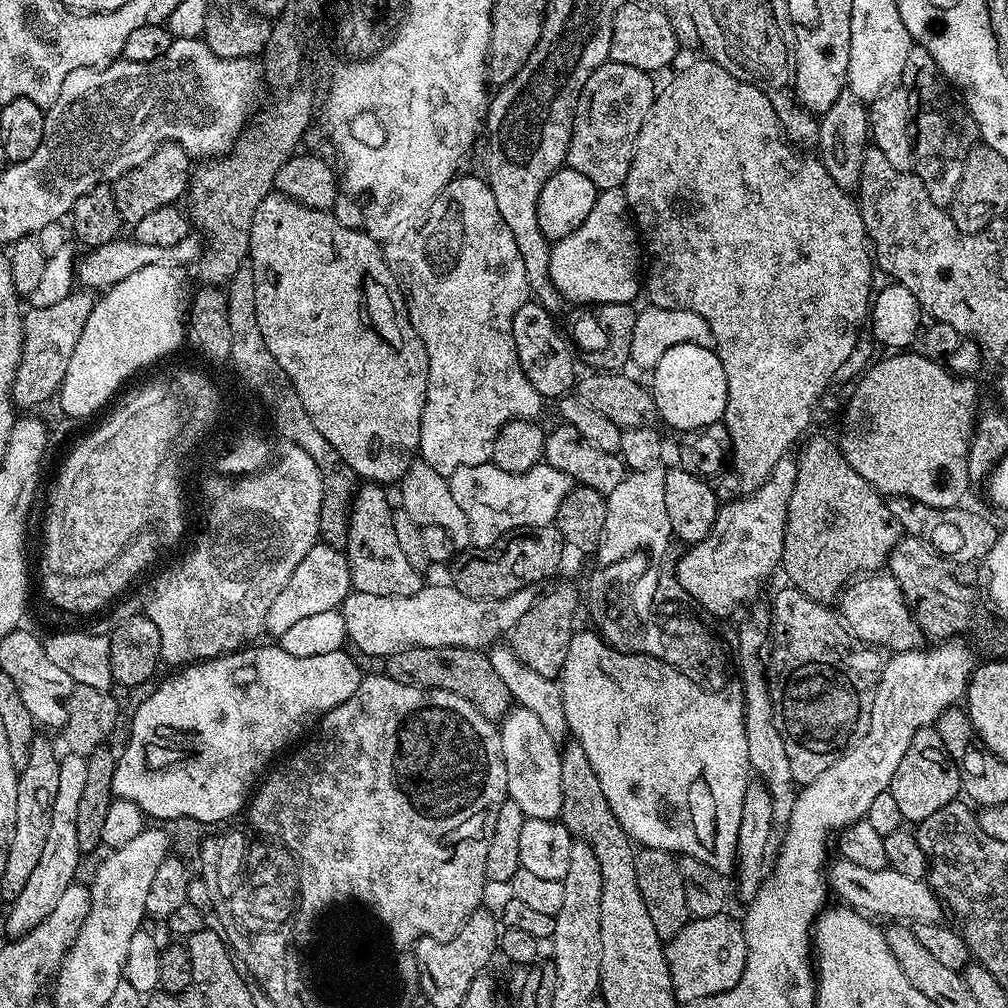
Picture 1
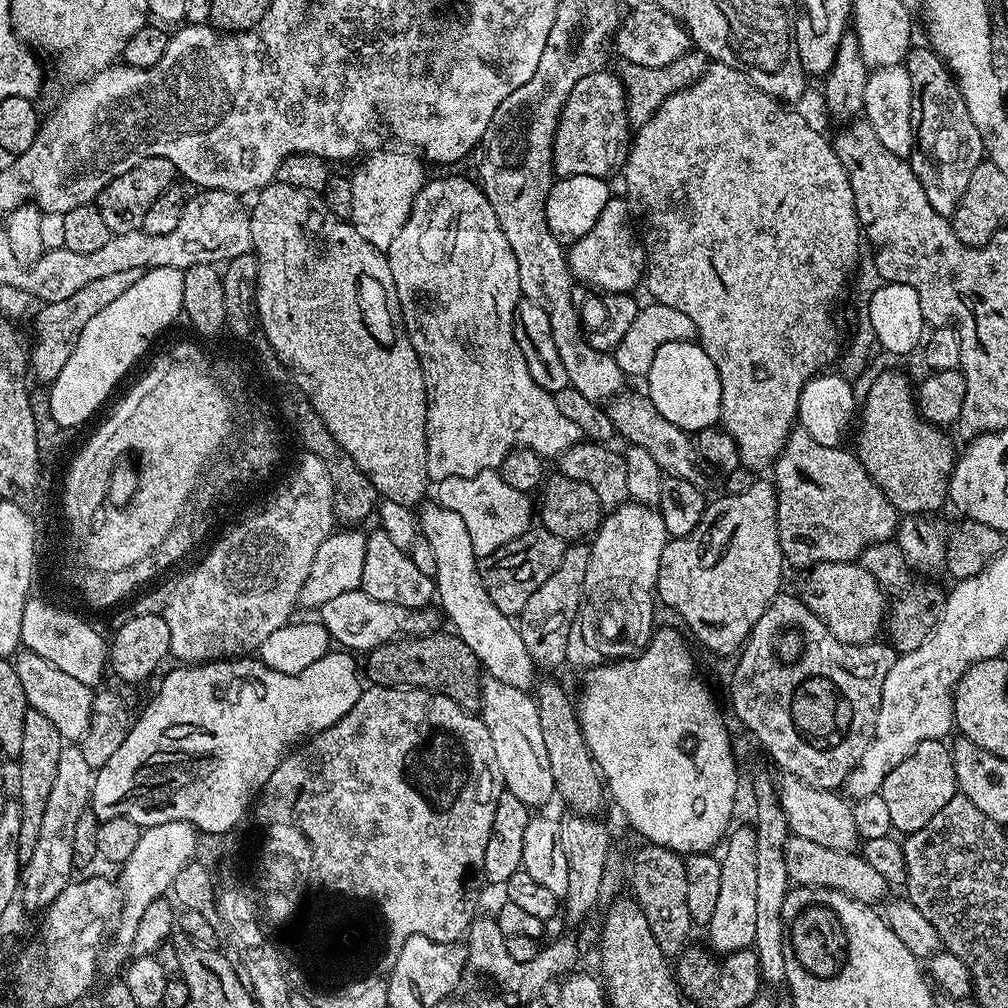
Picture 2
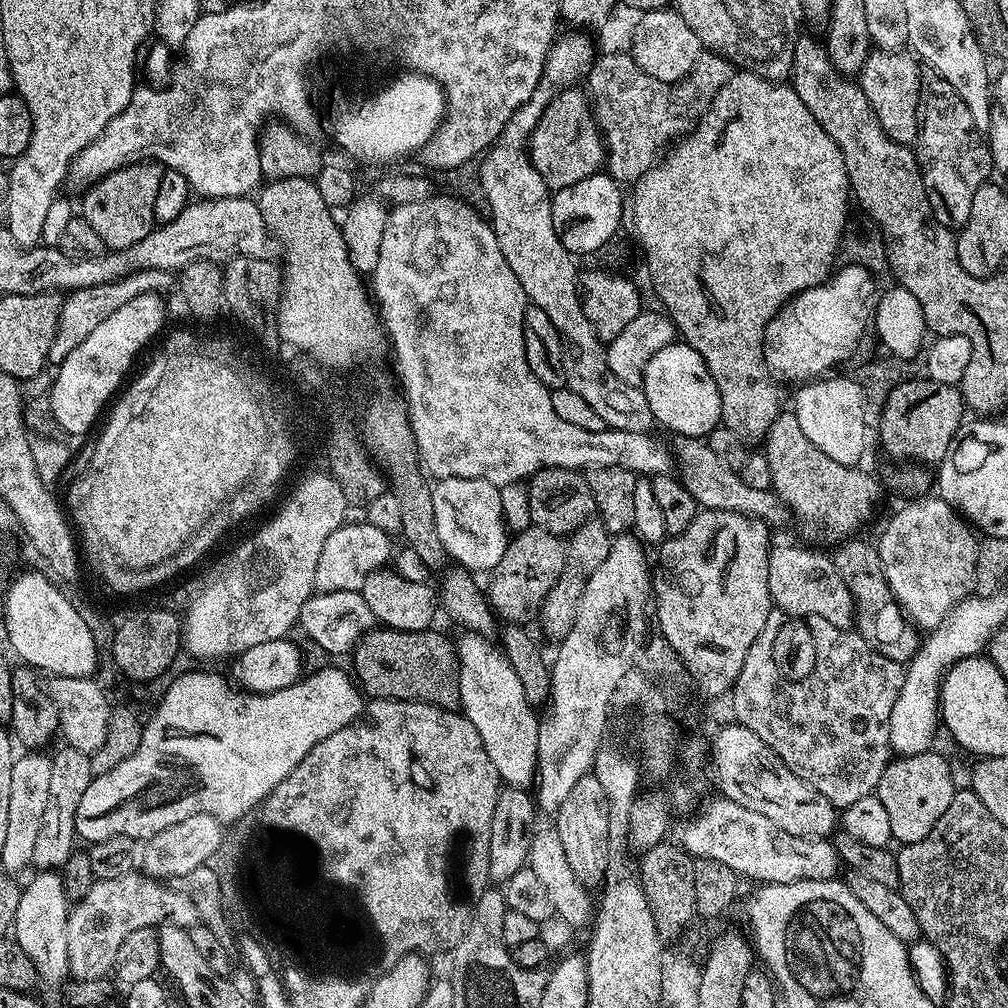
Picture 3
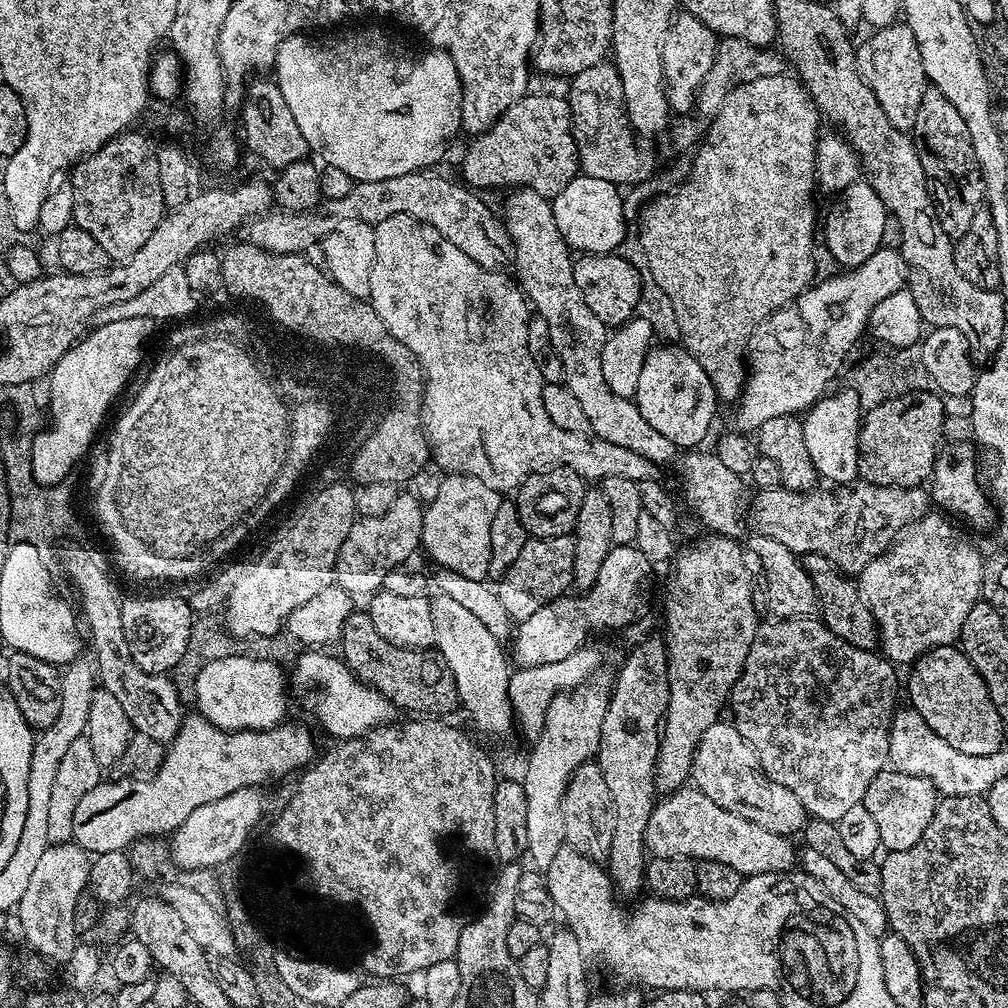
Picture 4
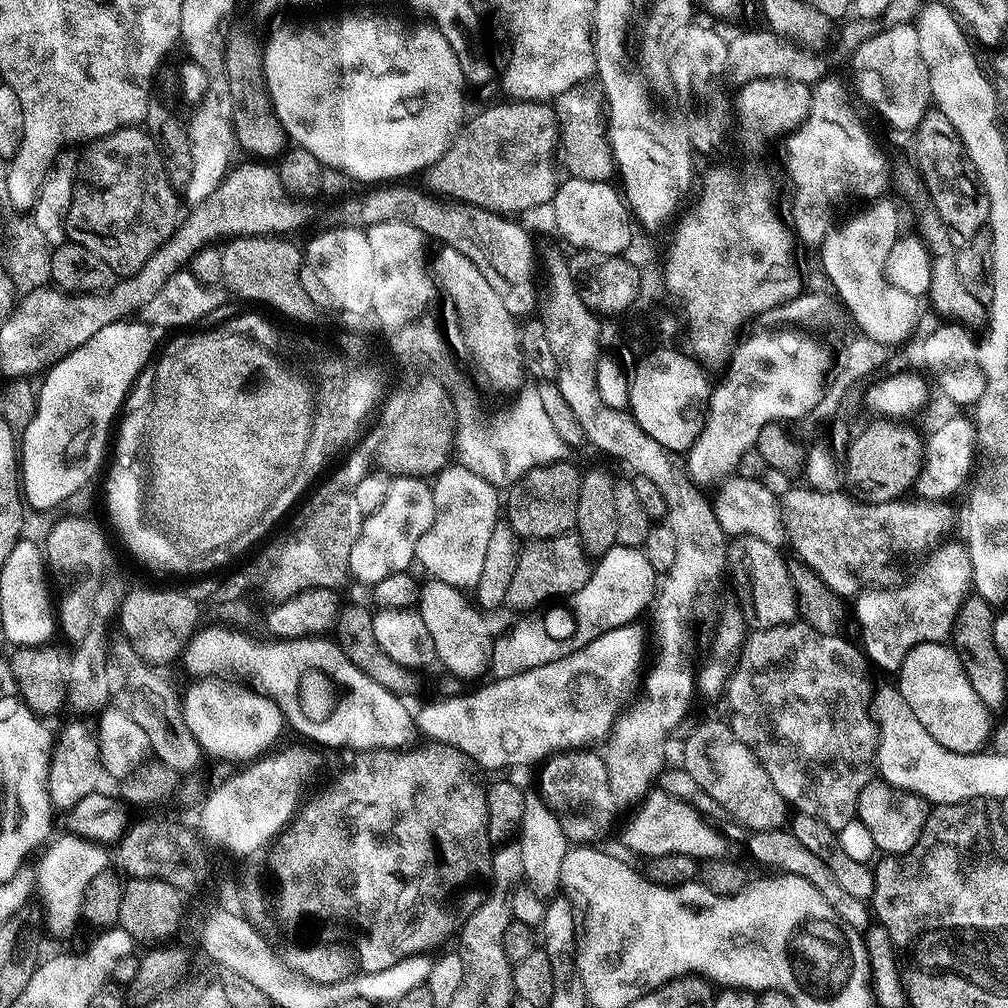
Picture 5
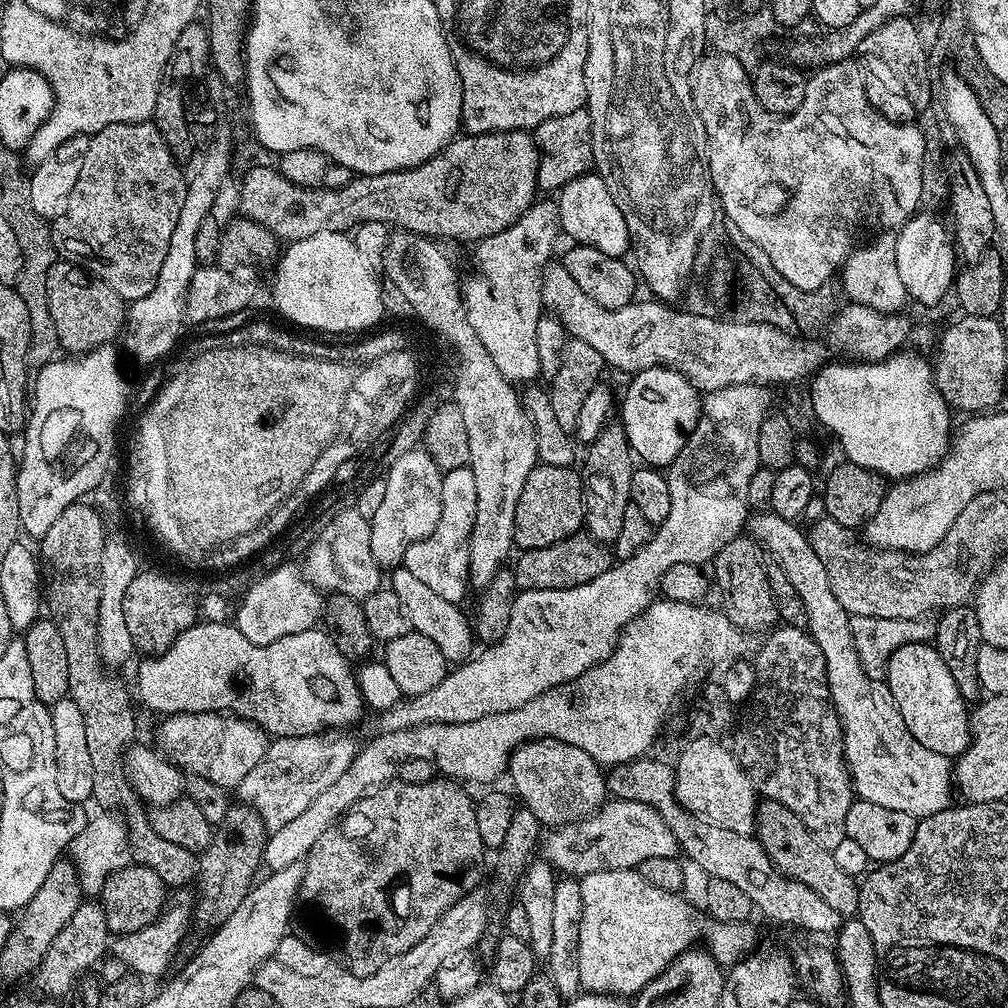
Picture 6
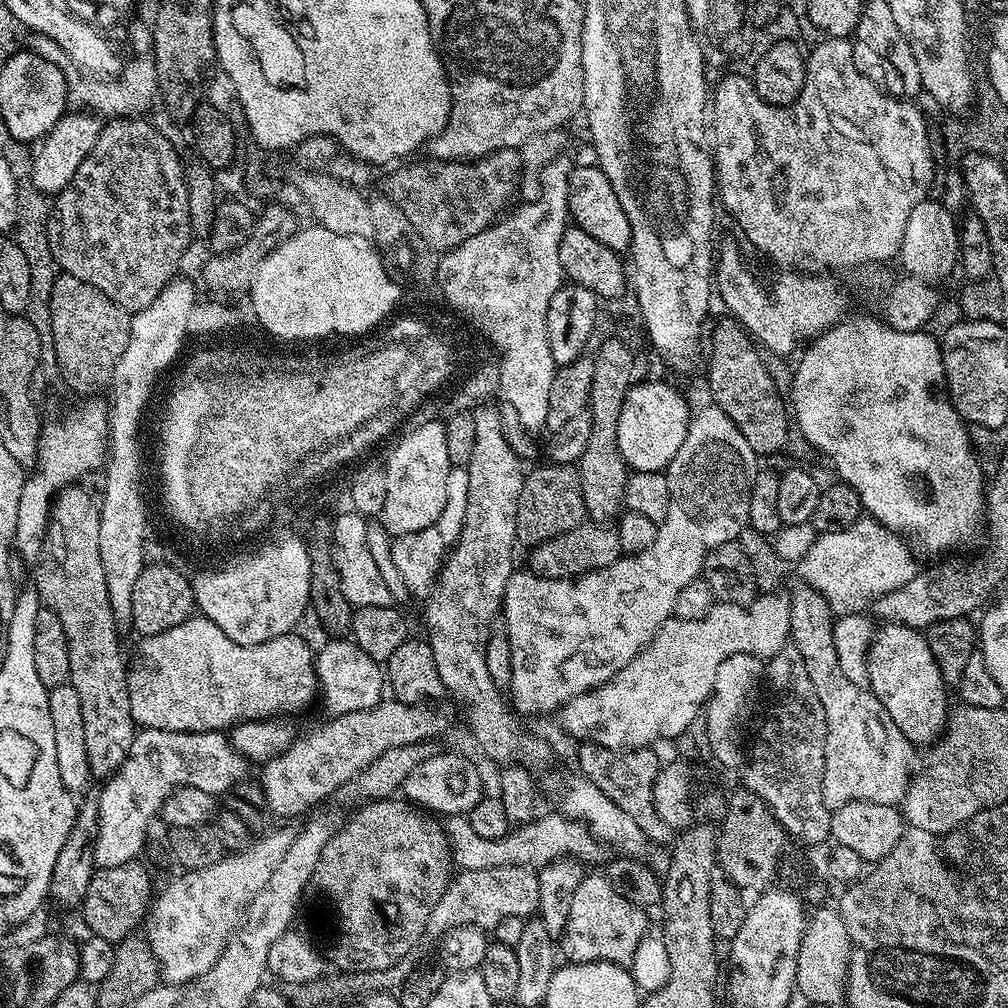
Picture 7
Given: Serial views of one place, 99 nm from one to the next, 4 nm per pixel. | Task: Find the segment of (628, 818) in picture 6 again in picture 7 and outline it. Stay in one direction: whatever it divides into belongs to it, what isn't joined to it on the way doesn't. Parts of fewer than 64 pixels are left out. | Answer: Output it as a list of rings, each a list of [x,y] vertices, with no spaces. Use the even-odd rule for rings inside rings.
[[[563,814],[555,815],[537,815],[529,824],[513,827],[502,838],[482,838],[474,831],[474,826],[470,826],[467,815],[449,816],[446,820],[446,835],[448,849],[452,851],[452,863],[457,869],[469,872],[490,870],[498,866],[522,866],[539,870],[550,862],[567,856],[573,856],[581,862],[598,859],[602,844],[592,835],[587,824],[570,820]]]

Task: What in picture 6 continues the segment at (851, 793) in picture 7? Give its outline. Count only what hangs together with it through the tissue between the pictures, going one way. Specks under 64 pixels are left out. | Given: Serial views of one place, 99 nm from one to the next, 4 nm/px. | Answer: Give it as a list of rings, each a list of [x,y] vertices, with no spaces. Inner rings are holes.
[[[756,510],[748,516],[746,528],[751,539],[765,553],[773,556],[775,567],[785,572],[789,585],[794,586],[802,606],[805,607],[807,620],[806,632],[822,650],[822,658],[826,666],[826,678],[832,705],[836,707],[836,716],[840,719],[840,729],[844,735],[844,762],[848,765],[848,776],[852,779],[853,793],[866,802],[878,802],[878,806],[887,806],[890,810],[902,810],[906,814],[923,818],[930,814],[938,814],[949,807],[948,800],[954,796],[954,764],[942,754],[934,754],[934,750],[926,750],[910,730],[906,730],[906,722],[902,722],[902,710],[898,710],[898,702],[894,702],[894,694],[890,694],[884,680],[872,680],[866,670],[862,670],[862,662],[858,650],[854,646],[850,617],[838,598],[834,598],[834,590],[830,590],[830,578],[826,578],[826,566],[822,566],[822,558],[814,554],[814,546],[808,540],[805,529],[796,528],[793,521],[782,518],[770,510]]]

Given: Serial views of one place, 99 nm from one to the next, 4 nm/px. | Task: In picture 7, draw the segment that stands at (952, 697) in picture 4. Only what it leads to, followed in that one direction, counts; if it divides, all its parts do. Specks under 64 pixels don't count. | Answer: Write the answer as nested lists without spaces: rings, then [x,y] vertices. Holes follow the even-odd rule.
[[[889,623],[883,627],[873,635],[868,651],[868,688],[911,744],[931,746],[940,739],[948,719],[949,689],[938,670],[938,662],[934,662],[934,654],[930,654],[927,635],[921,629]]]

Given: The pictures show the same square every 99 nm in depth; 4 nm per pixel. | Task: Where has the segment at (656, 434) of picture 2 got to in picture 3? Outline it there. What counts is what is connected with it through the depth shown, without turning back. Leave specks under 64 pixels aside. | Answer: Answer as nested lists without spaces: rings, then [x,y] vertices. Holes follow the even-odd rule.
[[[686,436],[675,442],[677,443],[676,448],[674,444],[675,455],[678,457],[679,463],[680,460],[684,463],[680,468],[682,483],[701,509],[709,508],[710,510],[746,514],[753,516],[755,520],[764,521],[769,526],[775,526],[775,524],[782,523],[784,519],[789,519],[788,509],[776,497],[775,492],[750,490],[750,486],[746,486],[746,482],[742,482],[739,471],[723,464],[718,458],[718,454],[714,454],[714,450],[710,450],[707,439],[699,436]]]

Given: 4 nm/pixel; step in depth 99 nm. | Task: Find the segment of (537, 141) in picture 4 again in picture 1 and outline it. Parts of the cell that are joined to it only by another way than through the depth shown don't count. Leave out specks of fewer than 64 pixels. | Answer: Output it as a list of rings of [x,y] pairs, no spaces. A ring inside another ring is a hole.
[[[611,59],[586,78],[576,103],[566,164],[578,174],[586,174],[597,190],[621,187],[628,176],[638,130],[642,130],[642,122],[646,122],[656,101],[658,84],[652,80],[649,73]]]

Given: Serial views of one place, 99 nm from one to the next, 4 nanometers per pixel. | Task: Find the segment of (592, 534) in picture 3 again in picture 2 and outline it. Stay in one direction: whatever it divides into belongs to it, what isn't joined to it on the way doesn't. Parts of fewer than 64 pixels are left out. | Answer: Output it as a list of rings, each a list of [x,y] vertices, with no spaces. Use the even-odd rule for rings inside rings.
[[[572,542],[565,547],[562,562],[534,594],[530,594],[530,602],[520,611],[518,627],[522,634],[522,642],[526,642],[526,651],[536,664],[537,669],[556,668],[568,659],[568,643],[570,630],[576,620],[576,611],[580,605],[582,586],[586,582],[586,566],[590,566],[589,545],[584,542]]]

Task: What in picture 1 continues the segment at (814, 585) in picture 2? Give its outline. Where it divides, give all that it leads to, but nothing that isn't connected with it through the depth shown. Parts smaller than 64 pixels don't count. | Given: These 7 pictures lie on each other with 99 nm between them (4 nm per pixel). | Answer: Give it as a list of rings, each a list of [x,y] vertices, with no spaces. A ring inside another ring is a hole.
[[[881,570],[853,579],[838,597],[838,615],[845,628],[863,644],[887,650],[889,653],[915,652],[921,647],[922,633],[918,622],[908,609],[898,582]]]

